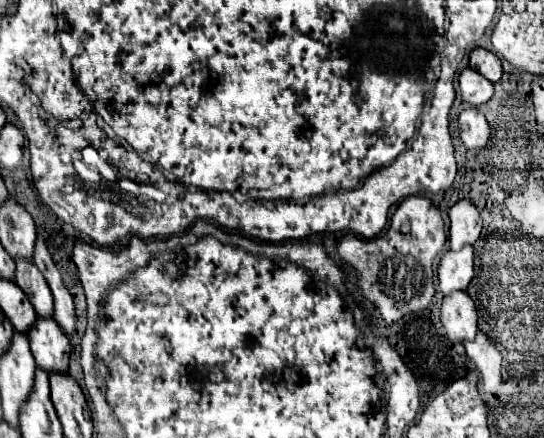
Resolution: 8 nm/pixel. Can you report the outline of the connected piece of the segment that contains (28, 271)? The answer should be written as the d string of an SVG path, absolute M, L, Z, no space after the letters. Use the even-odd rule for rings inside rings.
M16 261L16 285L30 297L38 317L54 315L54 299L42 273L28 261Z

